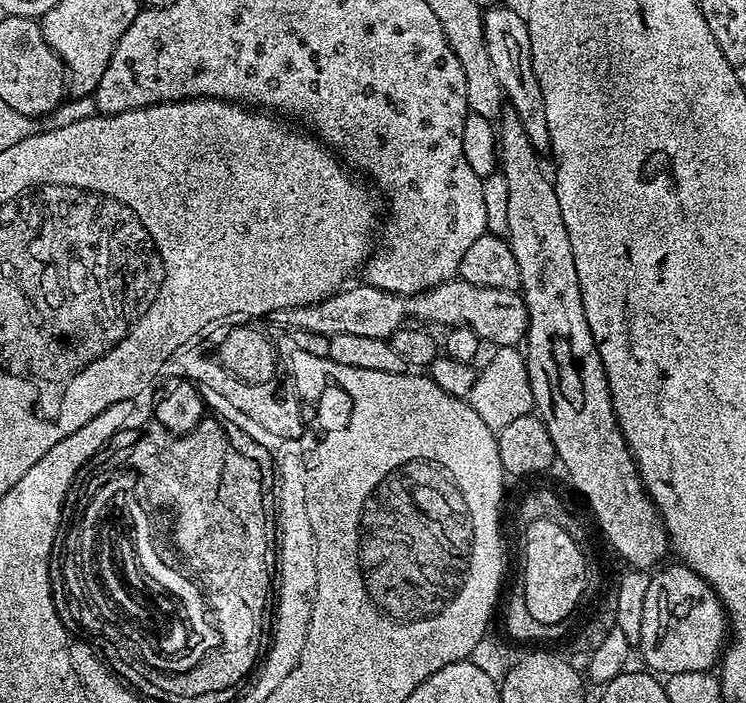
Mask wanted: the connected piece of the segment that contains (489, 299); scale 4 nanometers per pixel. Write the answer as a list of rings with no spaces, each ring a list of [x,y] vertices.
[[[459,278],[447,280],[428,292],[413,296],[395,296],[392,292],[378,290],[363,282],[357,284],[357,288],[345,286],[322,302],[314,302],[310,306],[278,310],[274,313],[274,320],[300,332],[313,332],[321,338],[334,334],[359,334],[365,338],[388,340],[409,321],[423,322],[428,326],[466,326],[474,330],[481,341],[488,343],[489,340],[492,346],[516,346],[528,335],[528,311],[519,291],[474,286]]]

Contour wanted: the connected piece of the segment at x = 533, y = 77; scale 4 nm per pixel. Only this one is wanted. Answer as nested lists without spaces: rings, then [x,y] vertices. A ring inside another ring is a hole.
[[[497,6],[484,12],[484,33],[486,51],[490,53],[490,62],[494,65],[494,74],[502,86],[507,103],[518,114],[518,120],[526,129],[526,138],[544,154],[551,149],[550,122],[546,122],[546,106],[542,98],[542,86],[538,86],[538,74],[534,74],[534,62],[530,50],[528,21],[512,8]]]

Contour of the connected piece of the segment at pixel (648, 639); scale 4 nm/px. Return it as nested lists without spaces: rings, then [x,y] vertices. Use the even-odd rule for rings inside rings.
[[[675,562],[669,568],[661,567],[659,570],[653,571],[648,578],[648,585],[646,586],[646,602],[642,605],[642,634],[640,635],[640,643],[638,651],[640,656],[645,660],[647,667],[653,673],[661,674],[665,677],[673,676],[674,674],[682,674],[683,672],[712,672],[717,667],[718,661],[721,659],[722,653],[726,647],[726,641],[730,636],[730,616],[724,611],[724,604],[720,601],[719,594],[712,589],[712,585],[700,577],[697,572],[690,570],[682,562]]]

